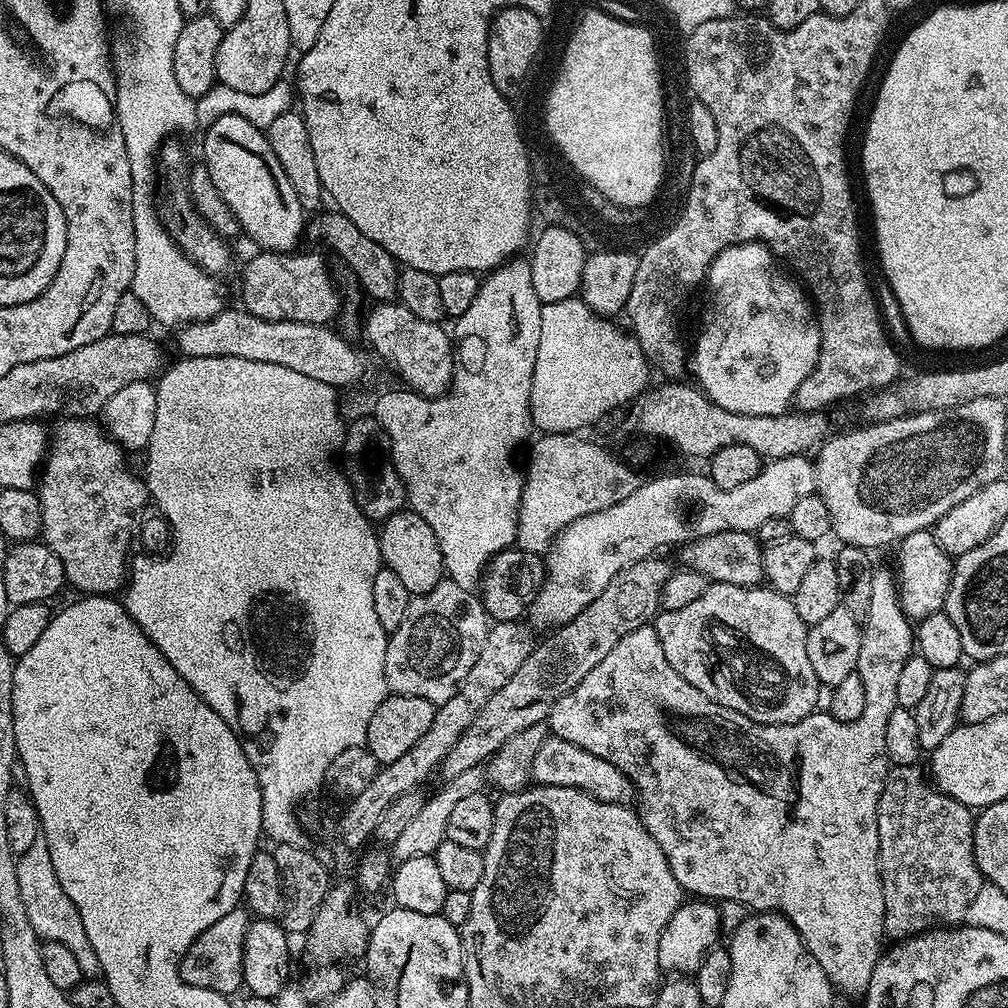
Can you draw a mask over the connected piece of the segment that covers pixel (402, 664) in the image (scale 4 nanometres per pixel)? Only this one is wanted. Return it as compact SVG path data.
M450 578L442 579L434 590L421 596L412 596L406 606L406 618L398 626L396 632L388 638L386 650L386 682L389 693L397 696L413 696L426 698L437 706L445 704L463 684L466 674L470 674L470 666L478 662L478 654L482 654L482 646L486 646L490 617L484 608L484 602L471 588L458 586Z

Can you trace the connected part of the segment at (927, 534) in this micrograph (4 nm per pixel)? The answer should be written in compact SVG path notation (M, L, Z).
M927 528L918 530L905 540L899 541L896 550L896 587L900 594L900 605L908 619L918 622L927 616L943 613L948 603L954 560L946 550L942 550L936 540L935 531Z

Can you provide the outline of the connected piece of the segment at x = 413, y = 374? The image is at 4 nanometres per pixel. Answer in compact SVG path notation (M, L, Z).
M376 302L371 305L364 320L364 334L368 338L367 347L377 352L386 363L405 380L411 391L421 396L443 396L451 389L452 372L457 362L454 355L454 340L444 333L443 323L426 322L410 314L406 306L399 302Z

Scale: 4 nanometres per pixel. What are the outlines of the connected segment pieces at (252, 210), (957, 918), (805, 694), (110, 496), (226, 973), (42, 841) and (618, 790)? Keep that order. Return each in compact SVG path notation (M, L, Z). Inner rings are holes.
M228 113L203 129L202 135L202 162L210 170L210 178L214 178L214 186L218 186L218 194L222 194L226 206L238 214L241 233L269 252L293 251L299 245L296 243L300 235L305 235L306 213L274 150L270 150L267 131L236 113Z
M893 767L878 802L878 858L886 902L884 934L893 941L934 928L963 925L982 883L974 858L973 809L933 786L918 769Z
M709 583L708 589L702 594L702 598L694 598L694 602L682 606L682 610L661 611L657 615L654 627L658 634L658 642L662 642L662 651L666 654L666 662L670 662L670 666L674 666L674 670L678 670L678 674L682 674L682 678L686 678L686 682L690 682L690 686L702 690L702 694L706 694L706 698L718 702L718 706L726 706L738 714L746 714L746 718L750 718L759 724L802 722L817 711L822 691L820 679L814 674L814 666L810 666L810 658L806 655L806 638L808 637L809 625L804 624L802 618L798 618L798 610L794 610L794 602L791 598L779 594L759 596L758 593L759 591L751 588L734 586L733 584Z
M64 418L59 421L61 423L50 432L50 443L44 458L42 467L38 472L38 495L40 498L40 505L42 506L42 526L40 527L42 533L42 542L50 550L54 550L54 554L58 554L58 558L64 567L64 579L69 585L73 584L77 588L77 593L80 594L116 594L125 587L126 581L130 575L130 549L134 544L134 520L132 524L132 515L139 513L146 504L146 484L143 479L140 480L134 473L128 469L128 460L125 449L116 443L109 435L106 434L105 429L92 418Z
M247 907L231 908L226 915L218 918L210 930L198 934L198 938L186 950L180 960L180 977L190 986L202 986L202 990L214 990L231 997L232 992L241 991L244 983L244 943L248 937L250 913Z
M40 831L34 840L34 845L30 846L30 850L19 855L16 869L18 870L18 888L26 905L27 918L30 919L30 926L34 926L34 930L40 935L41 941L62 942L62 946L69 948L74 958L78 958L78 966L82 966L85 977L99 977L101 971L98 953L90 944L86 926L82 924L82 918L78 914L78 906L74 906L66 890L62 890L62 882L58 880L54 870L49 842L44 832Z
M548 735L542 742L538 754L534 754L532 780L537 785L562 786L582 790L602 802L631 805L636 800L636 787L618 770L618 766L610 766L606 758L598 758L598 754L590 754L590 750L582 750L582 746L574 746L574 742L566 742L566 738Z

